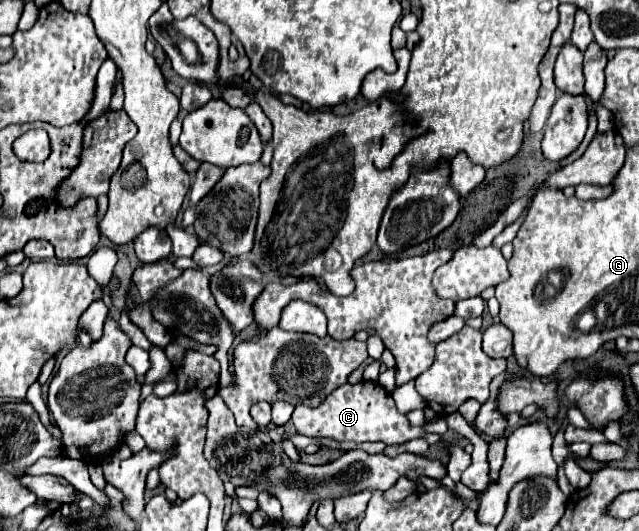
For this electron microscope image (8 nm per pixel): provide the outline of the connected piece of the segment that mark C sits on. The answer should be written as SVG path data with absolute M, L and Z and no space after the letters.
M358 382L356 386L344 384L336 388L332 394L328 394L320 406L306 406L298 404L292 422L298 430L298 434L312 436L312 438L334 438L338 442L342 440L354 440L354 442L384 442L388 446L404 444L414 438L424 438L430 444L439 443L442 436L426 432L424 426L412 426L404 414L398 412L396 402L392 400L392 394L382 388L378 382Z

